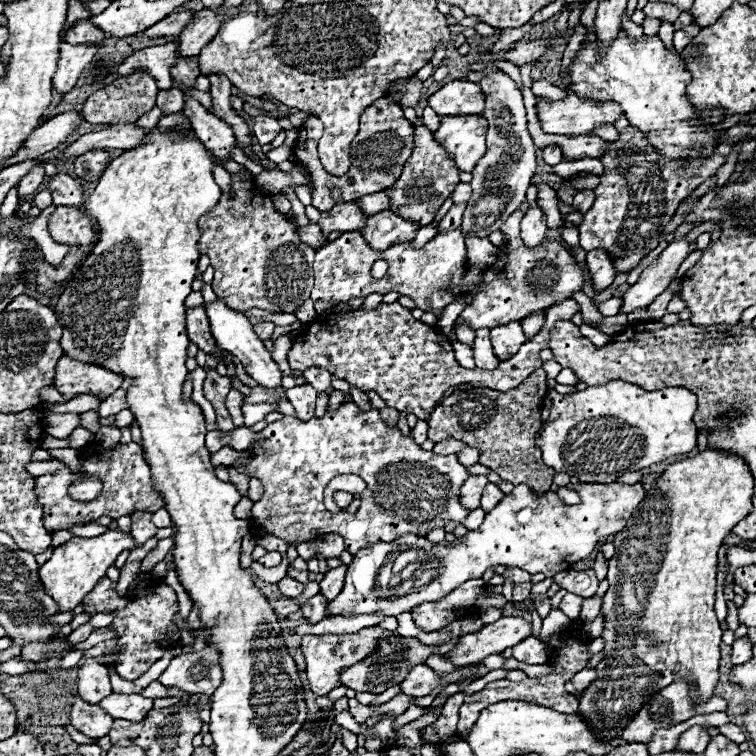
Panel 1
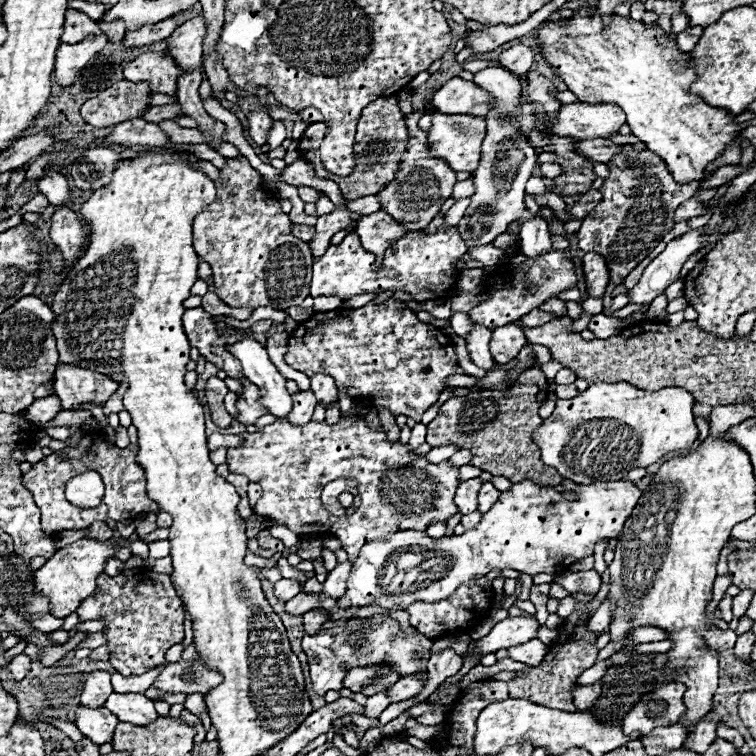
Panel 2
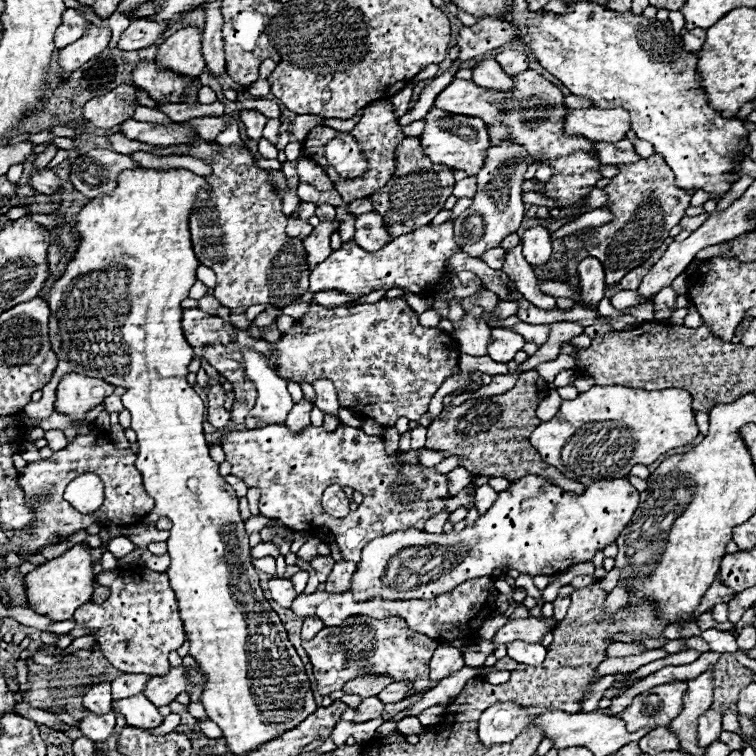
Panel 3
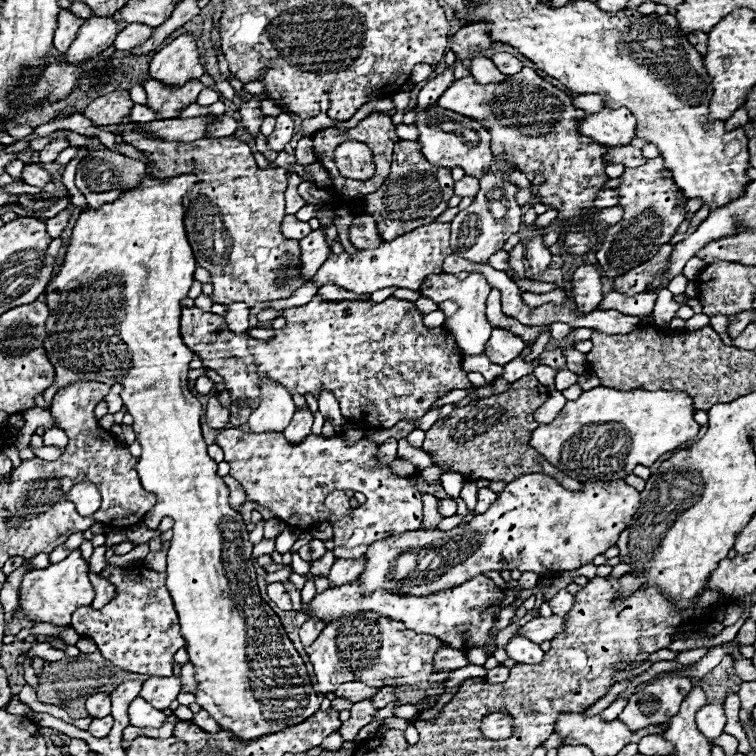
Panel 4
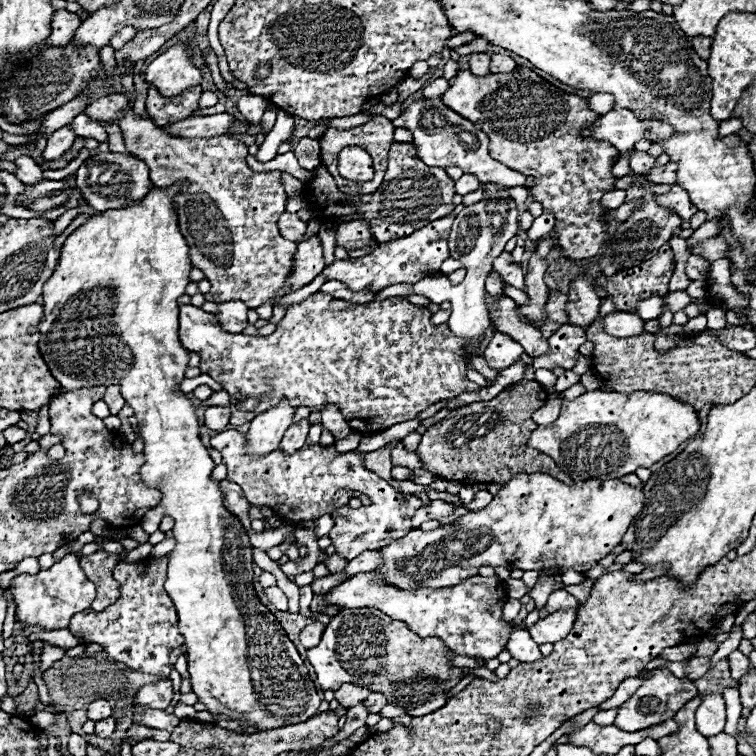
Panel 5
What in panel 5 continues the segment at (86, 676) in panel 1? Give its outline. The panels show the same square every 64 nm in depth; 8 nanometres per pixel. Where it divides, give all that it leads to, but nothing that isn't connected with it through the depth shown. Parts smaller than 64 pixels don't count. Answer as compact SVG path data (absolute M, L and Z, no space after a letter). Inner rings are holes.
M98 698L98 700L94 700L90 706L88 706L88 718L90 720L104 720L104 718L108 718L112 714L112 708L110 708L110 704L108 704L108 700L104 700L104 698Z

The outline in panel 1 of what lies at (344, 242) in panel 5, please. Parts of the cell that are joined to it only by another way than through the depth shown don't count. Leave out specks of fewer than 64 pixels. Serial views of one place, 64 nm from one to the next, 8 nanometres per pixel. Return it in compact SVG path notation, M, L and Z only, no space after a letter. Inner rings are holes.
M384 210L374 216L368 216L368 224L362 236L374 250L384 250L390 248L392 244L412 240L418 234L418 230L420 224L412 220L404 220L390 210Z

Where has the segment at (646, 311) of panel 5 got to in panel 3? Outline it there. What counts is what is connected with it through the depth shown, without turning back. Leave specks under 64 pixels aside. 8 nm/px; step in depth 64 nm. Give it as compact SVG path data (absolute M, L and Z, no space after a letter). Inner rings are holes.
M626 290L616 292L616 294L610 298L610 301L616 310L624 310L624 308L628 308L628 306L638 306L638 304L646 302L646 300L640 300L640 298L636 296L636 292L626 292Z

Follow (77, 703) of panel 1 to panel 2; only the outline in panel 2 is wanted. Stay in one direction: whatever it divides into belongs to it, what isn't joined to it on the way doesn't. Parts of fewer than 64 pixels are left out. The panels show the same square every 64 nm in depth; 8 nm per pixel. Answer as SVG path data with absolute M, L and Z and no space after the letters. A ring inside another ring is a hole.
M78 704L74 724L86 738L96 744L104 744L112 740L112 732L118 724L118 718L112 716L112 712L108 712L106 708L88 708Z

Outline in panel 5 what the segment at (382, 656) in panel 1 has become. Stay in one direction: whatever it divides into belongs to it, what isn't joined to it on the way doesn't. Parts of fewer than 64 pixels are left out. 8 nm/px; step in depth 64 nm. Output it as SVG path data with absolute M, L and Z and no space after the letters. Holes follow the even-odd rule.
M342 684L334 694L336 694L336 700L344 708L352 708L352 706L364 702L368 698L370 690L364 688L364 686L358 686L358 684Z

